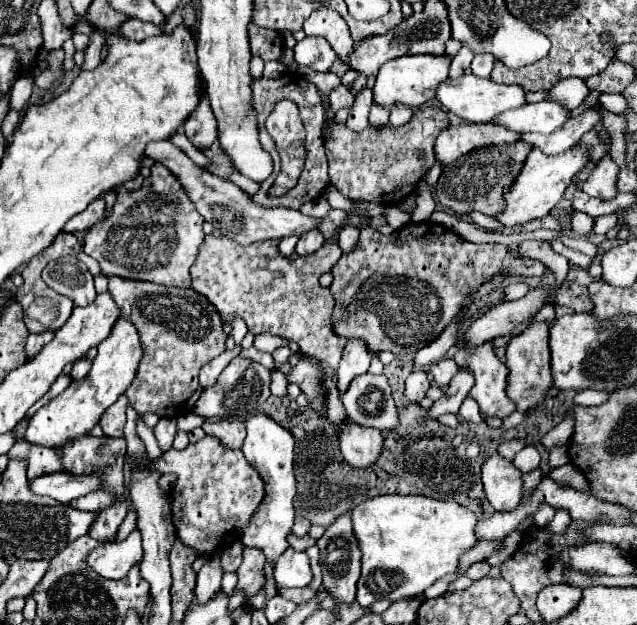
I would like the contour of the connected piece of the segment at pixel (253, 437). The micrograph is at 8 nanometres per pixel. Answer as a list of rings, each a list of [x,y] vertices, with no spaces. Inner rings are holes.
[[[259,413],[247,419],[247,437],[241,445],[241,451],[251,467],[255,467],[265,481],[265,497],[253,515],[253,521],[247,525],[241,541],[249,547],[259,547],[269,561],[277,561],[281,553],[289,547],[287,535],[294,525],[294,499],[297,495],[297,483],[293,477],[293,435],[277,425],[271,417]]]

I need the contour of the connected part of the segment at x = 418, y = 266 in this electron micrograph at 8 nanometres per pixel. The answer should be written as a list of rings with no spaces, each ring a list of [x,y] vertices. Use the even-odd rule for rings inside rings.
[[[431,221],[407,223],[403,229],[397,229],[388,236],[382,235],[377,229],[371,229],[369,225],[359,231],[361,235],[353,251],[343,253],[337,265],[331,269],[335,277],[331,293],[337,301],[333,309],[333,327],[347,339],[361,337],[363,341],[369,341],[367,345],[371,353],[375,353],[375,349],[381,349],[393,351],[395,355],[415,355],[421,347],[435,341],[455,317],[459,317],[459,313],[471,301],[473,291],[477,291],[491,277],[533,277],[545,271],[545,265],[541,261],[515,257],[503,245],[477,245],[465,241],[451,229]]]

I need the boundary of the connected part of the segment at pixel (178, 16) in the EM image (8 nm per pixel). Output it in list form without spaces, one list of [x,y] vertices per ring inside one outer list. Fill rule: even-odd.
[[[179,5],[171,15],[167,15],[165,25],[163,25],[163,33],[173,33],[175,27],[187,27],[193,35],[197,35],[197,11],[193,9],[193,5]]]

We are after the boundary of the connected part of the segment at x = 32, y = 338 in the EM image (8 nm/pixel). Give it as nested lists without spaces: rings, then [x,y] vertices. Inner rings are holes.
[[[43,331],[43,333],[31,333],[27,339],[27,357],[35,357],[43,345],[47,345],[55,337],[53,331]]]

